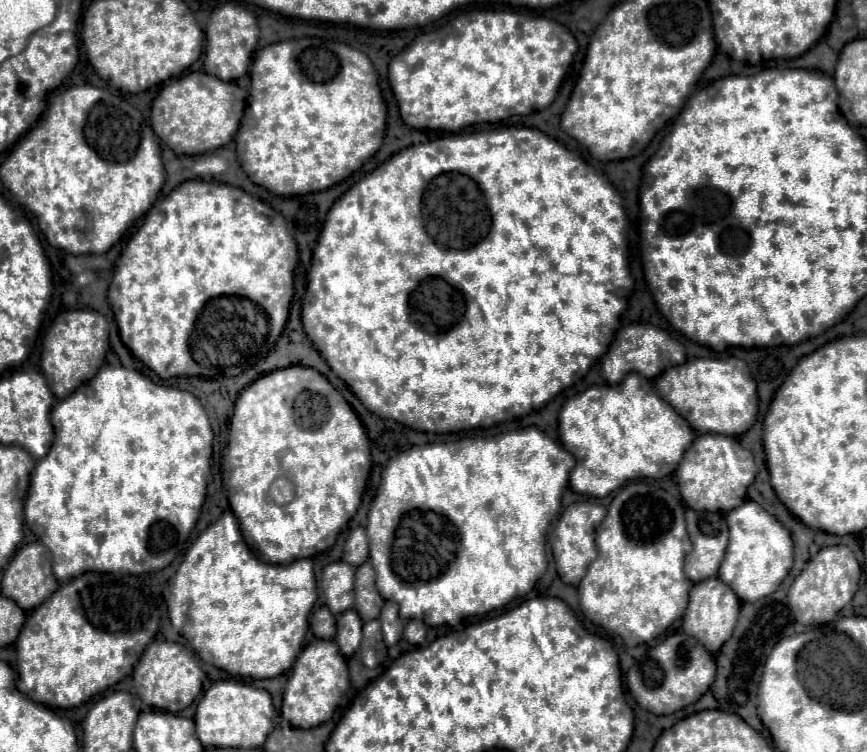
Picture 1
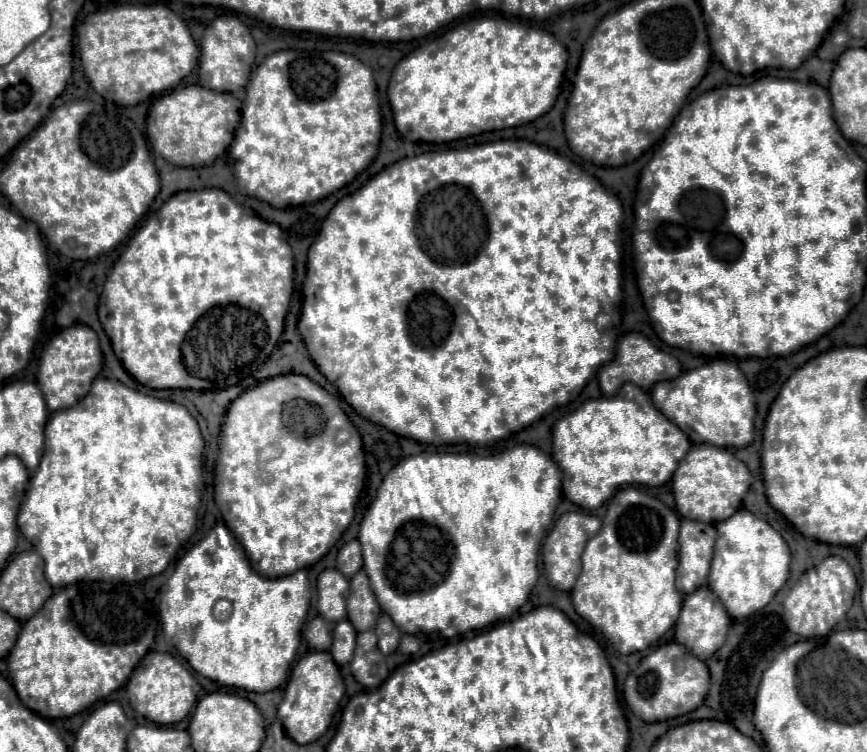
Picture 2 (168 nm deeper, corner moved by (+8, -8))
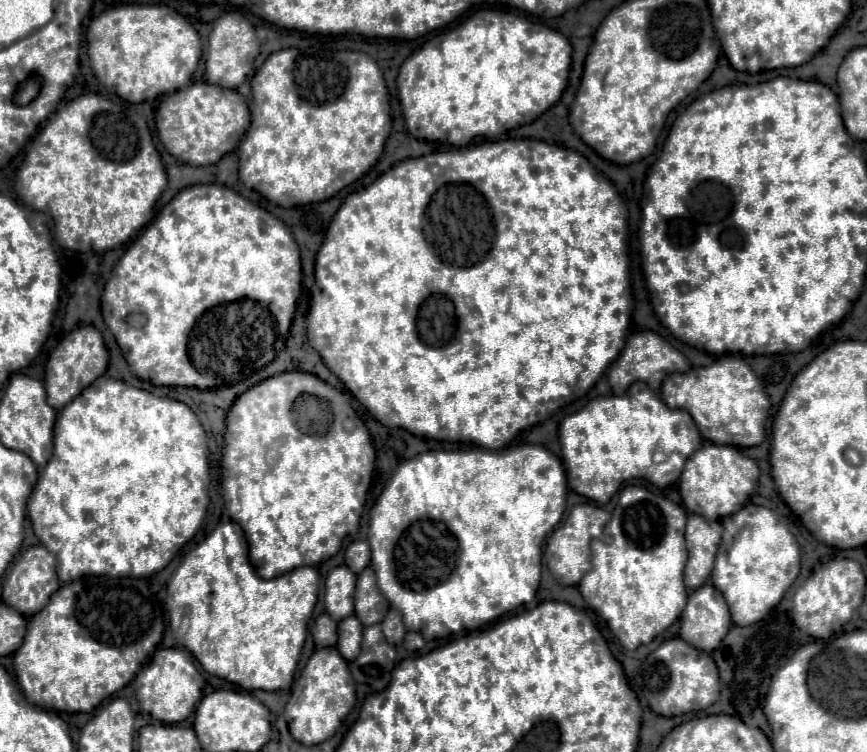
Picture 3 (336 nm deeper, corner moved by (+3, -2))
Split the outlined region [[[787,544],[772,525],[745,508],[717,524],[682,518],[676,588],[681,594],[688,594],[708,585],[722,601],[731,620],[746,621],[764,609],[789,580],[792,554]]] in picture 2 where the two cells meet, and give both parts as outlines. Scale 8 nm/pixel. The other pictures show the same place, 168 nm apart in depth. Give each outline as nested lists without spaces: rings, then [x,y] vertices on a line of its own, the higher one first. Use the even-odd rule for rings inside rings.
[[[745,508],[738,509],[734,515],[714,526],[717,536],[706,584],[722,601],[731,620],[746,621],[764,609],[786,585],[792,562],[790,548],[772,525]]]
[[[685,518],[680,521],[676,588],[681,594],[707,585],[716,536],[714,524]]]

